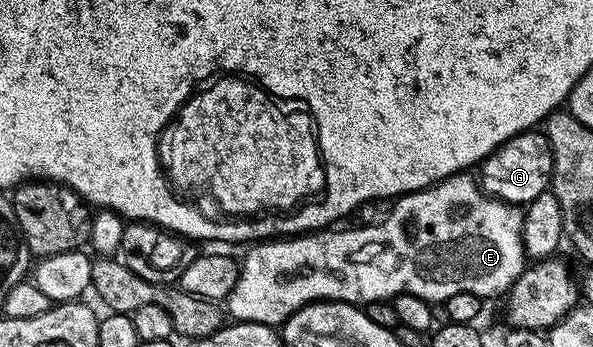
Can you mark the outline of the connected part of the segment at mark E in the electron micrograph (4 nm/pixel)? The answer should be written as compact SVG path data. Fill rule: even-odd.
M472 173L453 174L426 190L402 194L392 206L393 211L374 226L357 226L354 230L326 228L316 234L250 245L244 251L245 259L240 259L237 283L227 299L228 317L277 328L296 310L313 302L364 304L392 300L406 293L424 298L430 304L443 304L455 292L471 292L489 300L492 294L504 295L527 265L523 244L524 209L501 198L489 197Z

